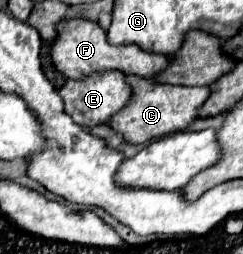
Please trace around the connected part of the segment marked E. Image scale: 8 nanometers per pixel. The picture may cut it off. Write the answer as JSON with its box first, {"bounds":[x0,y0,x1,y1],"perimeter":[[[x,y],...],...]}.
{"bounds":[59,71,133,127],"perimeter":[[[119,71],[95,73],[93,77],[85,77],[85,79],[67,79],[65,85],[59,89],[59,95],[65,101],[65,111],[81,127],[93,127],[93,125],[103,125],[111,121],[111,117],[119,113],[123,107],[127,107],[133,97],[131,85],[127,85],[125,75]]]}

